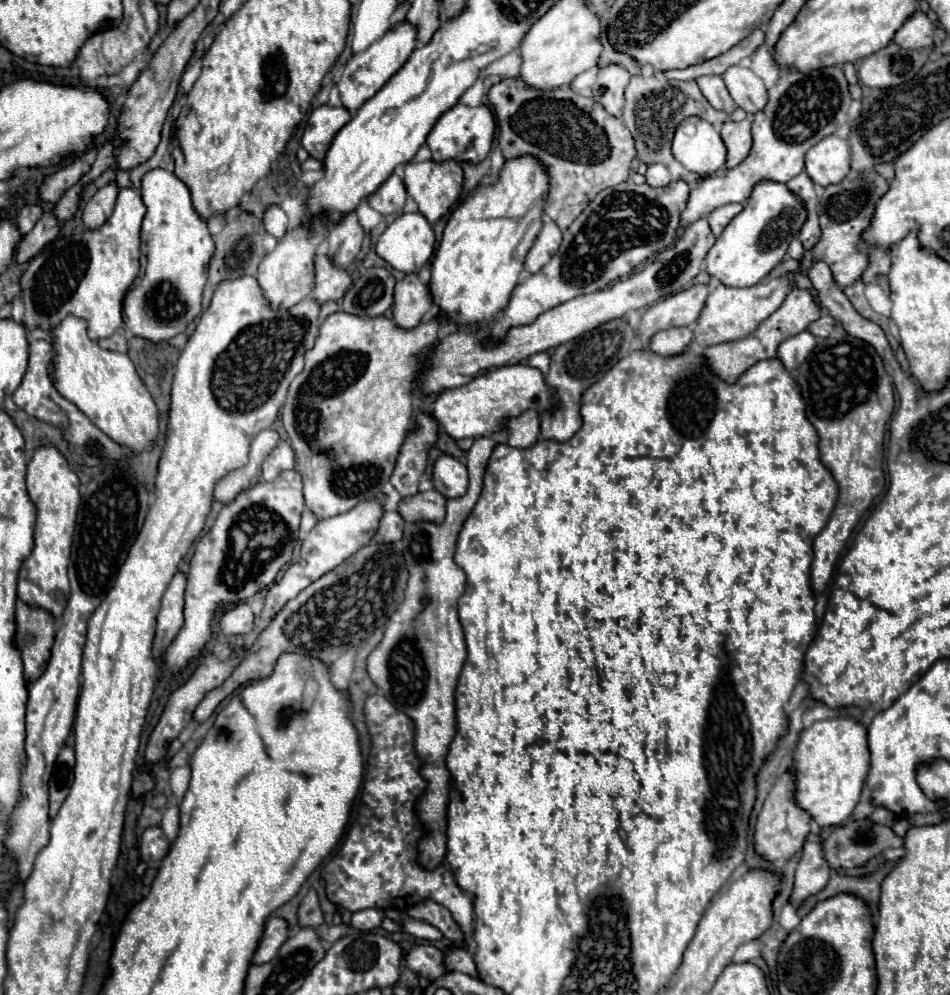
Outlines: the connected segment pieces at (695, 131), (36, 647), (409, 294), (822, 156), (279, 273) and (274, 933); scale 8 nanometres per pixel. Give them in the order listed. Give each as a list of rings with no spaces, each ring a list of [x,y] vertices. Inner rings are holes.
[[[686,118],[672,140],[674,158],[690,172],[712,174],[726,164],[726,148],[714,126],[702,118]]]
[[[18,600],[14,644],[22,652],[24,674],[30,682],[44,674],[50,648],[54,644],[56,620],[42,608],[32,608]]]
[[[406,274],[404,280],[396,284],[392,320],[400,328],[416,328],[424,314],[432,308],[432,298],[428,284],[422,284],[416,274]]]
[[[826,136],[806,152],[806,174],[814,184],[826,188],[844,180],[850,168],[850,144],[836,136]]]
[[[318,216],[310,228],[298,226],[292,232],[288,232],[284,238],[280,238],[276,250],[260,262],[256,278],[264,292],[264,298],[268,300],[268,304],[272,304],[272,308],[276,310],[292,308],[294,304],[298,304],[312,292],[314,288],[314,250],[322,242],[324,230],[326,230],[324,216]]]
[[[270,916],[260,946],[254,954],[254,964],[264,964],[272,960],[280,950],[280,946],[286,942],[286,938],[288,938],[288,922],[280,916]]]

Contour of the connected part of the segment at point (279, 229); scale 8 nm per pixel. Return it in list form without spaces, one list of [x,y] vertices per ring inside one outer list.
[[[270,206],[266,212],[264,212],[264,226],[266,226],[266,232],[280,238],[286,234],[286,228],[288,228],[288,216],[286,212],[280,208],[280,206]]]

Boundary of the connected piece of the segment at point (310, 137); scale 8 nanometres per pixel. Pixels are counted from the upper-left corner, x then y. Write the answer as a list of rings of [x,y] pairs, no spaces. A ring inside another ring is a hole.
[[[320,106],[316,108],[306,124],[304,136],[302,136],[302,148],[316,160],[324,160],[326,150],[336,136],[336,132],[350,120],[350,112],[342,106],[328,108]]]

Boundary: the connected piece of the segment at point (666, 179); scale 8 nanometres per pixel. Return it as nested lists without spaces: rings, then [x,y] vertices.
[[[652,164],[648,166],[648,172],[646,172],[646,182],[654,188],[662,188],[662,186],[668,186],[672,182],[672,176],[670,172],[666,170],[666,166],[662,164]]]

